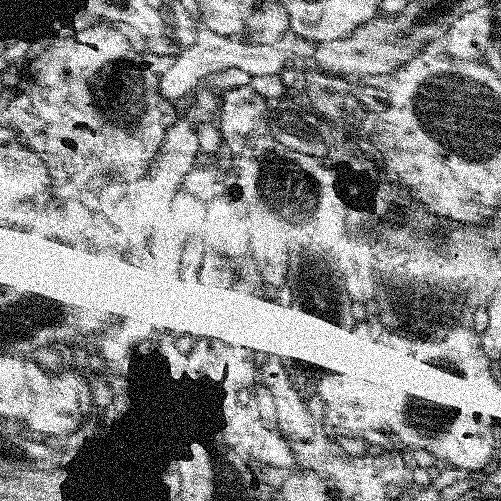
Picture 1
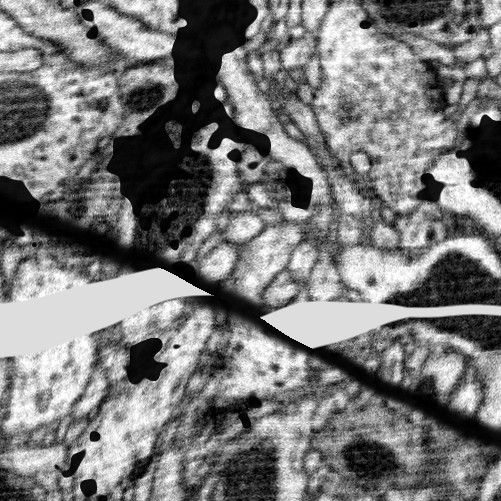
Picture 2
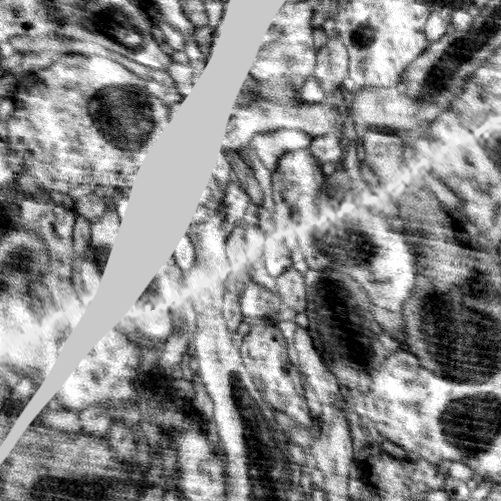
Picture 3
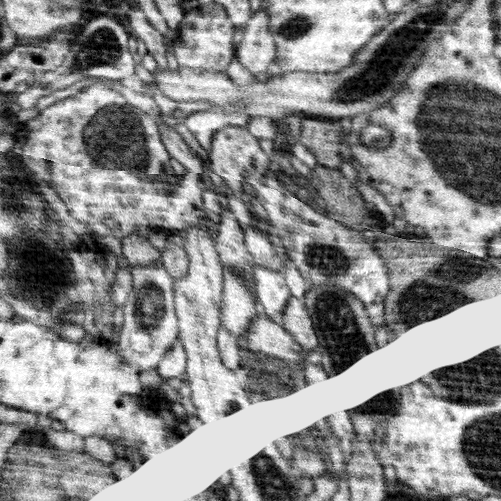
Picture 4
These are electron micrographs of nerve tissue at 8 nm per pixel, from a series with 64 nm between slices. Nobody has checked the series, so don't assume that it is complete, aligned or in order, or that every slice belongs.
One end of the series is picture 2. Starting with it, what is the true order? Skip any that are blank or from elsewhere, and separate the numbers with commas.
2, 1, 3, 4

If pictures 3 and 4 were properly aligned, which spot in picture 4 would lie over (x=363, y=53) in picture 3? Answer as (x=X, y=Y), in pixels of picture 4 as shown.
(x=294, y=43)

